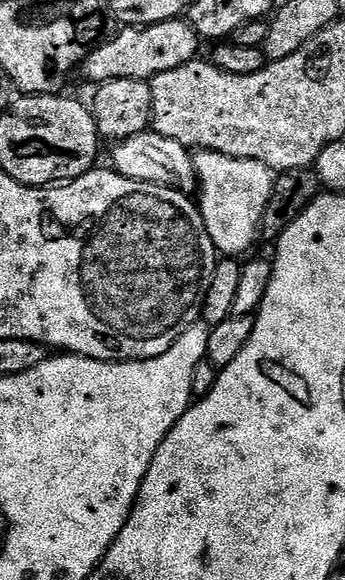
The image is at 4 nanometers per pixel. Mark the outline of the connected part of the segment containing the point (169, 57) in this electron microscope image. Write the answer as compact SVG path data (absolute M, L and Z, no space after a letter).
M171 19L155 23L149 27L124 27L111 39L105 38L93 47L85 57L82 72L92 85L109 83L111 79L143 79L151 81L158 73L170 73L182 65L197 58L196 50L202 46L202 40L183 19Z

